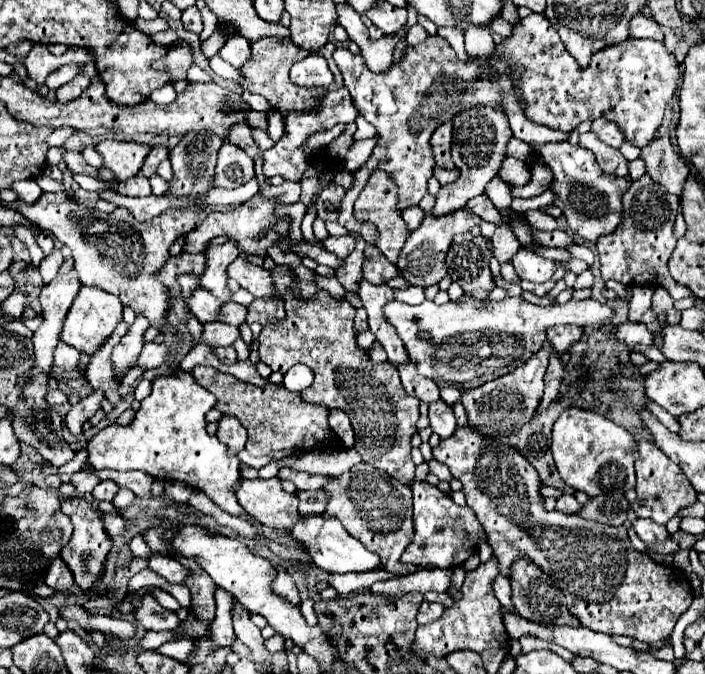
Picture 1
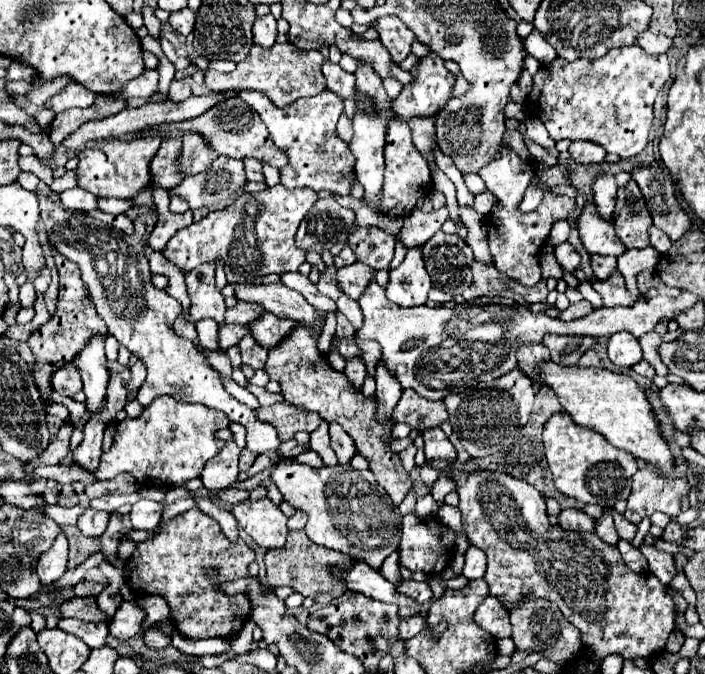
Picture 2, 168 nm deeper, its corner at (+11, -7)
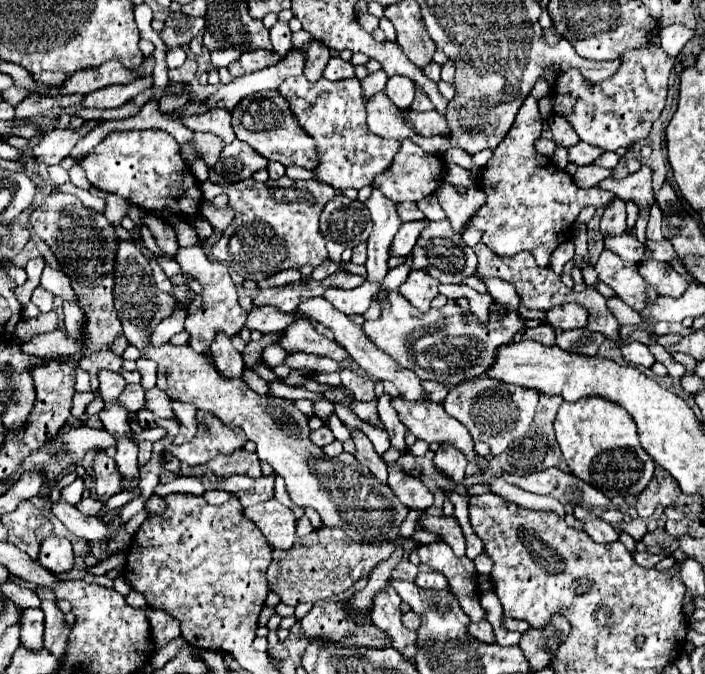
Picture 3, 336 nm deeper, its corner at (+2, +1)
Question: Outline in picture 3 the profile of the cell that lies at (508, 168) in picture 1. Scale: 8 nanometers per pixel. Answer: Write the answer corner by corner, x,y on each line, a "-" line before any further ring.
529,96
519,112
517,118
509,130
509,134
503,138
503,142
495,148
493,158
487,162
487,166
481,170
481,178
479,178
479,186
485,190
487,194
487,202
485,206
475,214
473,218
473,226
483,230
483,238
481,242
491,248
495,254
499,256
515,256
517,252
531,252
535,262
539,266
549,266
549,258
551,252
567,240
569,232
571,232
571,224
575,222
577,214
585,208
585,206
605,206
609,204
615,194
599,190
599,188
579,188
573,178
565,172
559,170
551,158
539,154
533,146
533,142
541,136
543,132
543,116
537,110
537,100
533,96

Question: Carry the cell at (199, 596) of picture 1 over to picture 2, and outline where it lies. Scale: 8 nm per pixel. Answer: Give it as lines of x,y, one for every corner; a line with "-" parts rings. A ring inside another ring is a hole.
192,508
184,514
178,514
166,522
162,522
152,538
136,544
132,558
128,558
124,562
124,578
126,578
128,588
136,596
162,596
168,602
170,620
174,622
174,628
184,638
190,638
190,640
234,638
234,634
238,634
242,630
242,626
246,624
246,620
250,616
248,596
244,596
244,592
236,594
236,596
228,596
222,592
220,583
246,578
248,564
254,560
256,560
254,550
242,538
238,538
236,542
230,542
214,518
210,518
208,514
204,514
198,508
-
206,570
217,572
216,580
210,578
206,574

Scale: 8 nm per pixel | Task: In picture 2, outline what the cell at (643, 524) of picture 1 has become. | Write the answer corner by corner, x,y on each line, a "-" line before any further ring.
642,544
640,550
642,550
642,554
644,554
646,560
648,560
650,572
652,572
662,584
668,586
668,584
674,580
676,572
678,572
678,568
676,568
676,564
674,564
674,558
672,558
670,554
666,554
666,552
658,550
656,546
646,546
646,544

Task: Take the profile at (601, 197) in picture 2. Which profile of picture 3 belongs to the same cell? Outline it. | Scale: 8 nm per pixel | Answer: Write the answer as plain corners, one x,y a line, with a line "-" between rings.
615,198
607,208
601,218
601,234
611,236
611,234
623,234
627,230
627,212
625,212
625,202
621,198

